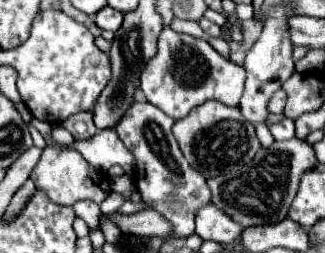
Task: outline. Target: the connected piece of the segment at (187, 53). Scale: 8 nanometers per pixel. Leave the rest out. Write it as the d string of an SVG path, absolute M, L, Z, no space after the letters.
M164 28L158 38L158 54L142 72L142 92L148 102L164 110L174 120L184 118L192 108L206 100L218 100L226 106L238 106L242 98L246 72L232 60L222 58L206 40L178 34L172 28Z

